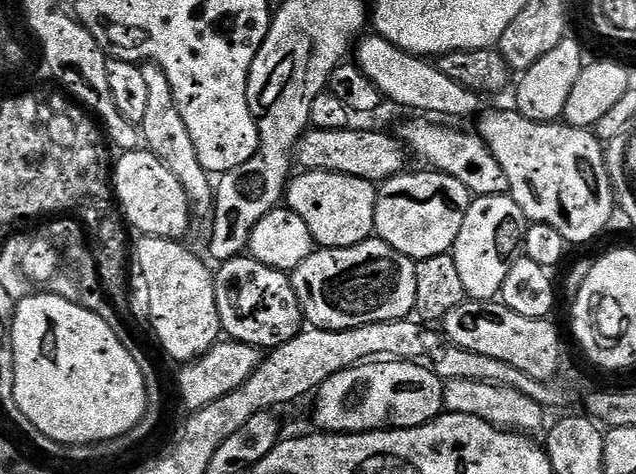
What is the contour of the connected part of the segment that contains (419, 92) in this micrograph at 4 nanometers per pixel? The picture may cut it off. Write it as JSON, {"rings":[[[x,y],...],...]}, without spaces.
{"rings":[[[376,33],[362,34],[361,38],[356,41],[355,65],[367,77],[367,81],[371,81],[371,85],[375,85],[375,89],[379,89],[382,97],[388,102],[390,99],[391,102],[398,103],[401,107],[410,107],[413,110],[410,112],[424,113],[429,117],[450,115],[453,119],[465,119],[468,115],[476,116],[482,110],[483,99],[477,92],[459,85],[457,81],[451,81],[451,77],[447,77],[447,73],[440,71],[428,58],[407,53],[403,49],[399,49],[399,45],[391,45],[391,41],[387,41]]]}

